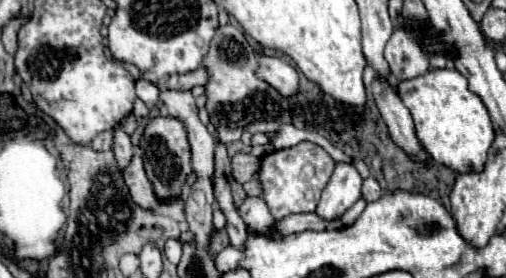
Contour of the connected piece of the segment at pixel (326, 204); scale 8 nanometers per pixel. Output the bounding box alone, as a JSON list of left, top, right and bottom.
[315,163,363,221]

